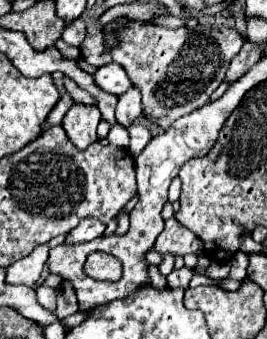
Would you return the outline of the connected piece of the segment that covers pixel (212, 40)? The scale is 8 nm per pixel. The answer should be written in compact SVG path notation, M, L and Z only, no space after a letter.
M131 21L119 31L119 45L113 51L103 47L105 35L87 37L81 45L85 61L93 67L107 65L109 61L119 63L131 77L133 87L143 93L143 115L151 123L167 129L173 121L205 105L211 93L221 85L227 73L227 65L239 53L245 43L245 37L231 27L197 27L197 29L165 29L151 23Z

